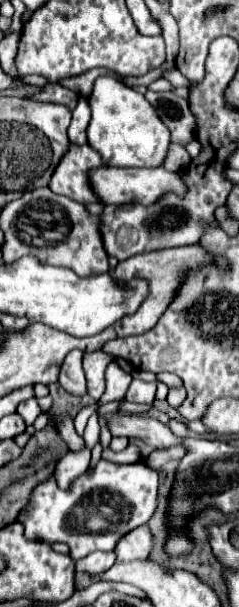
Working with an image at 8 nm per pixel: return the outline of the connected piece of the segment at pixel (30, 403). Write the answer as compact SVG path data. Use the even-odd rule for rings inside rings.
M27 399L27 401L23 401L23 403L17 405L17 413L25 419L27 425L33 425L33 421L35 421L35 417L41 413L41 409L39 409L39 405L35 403L35 399Z

